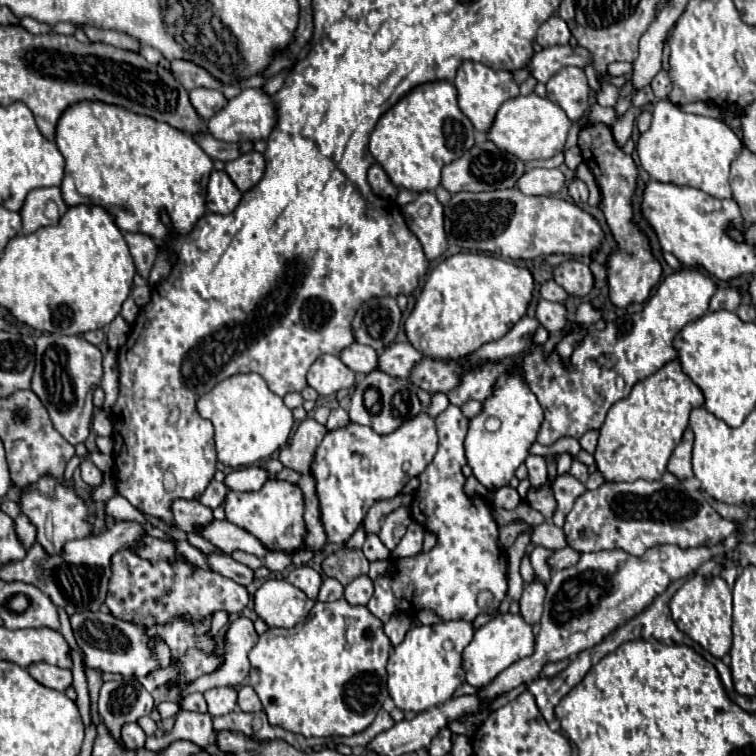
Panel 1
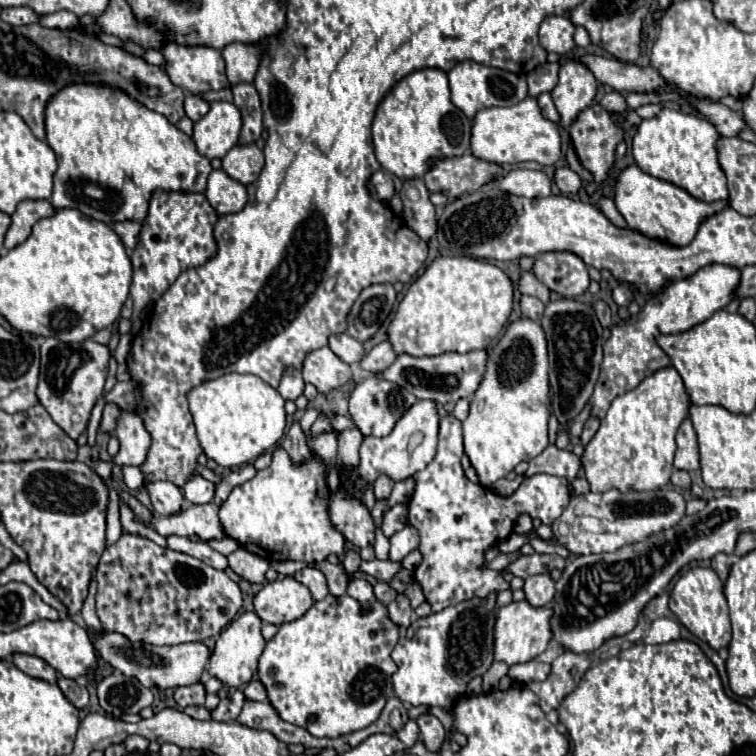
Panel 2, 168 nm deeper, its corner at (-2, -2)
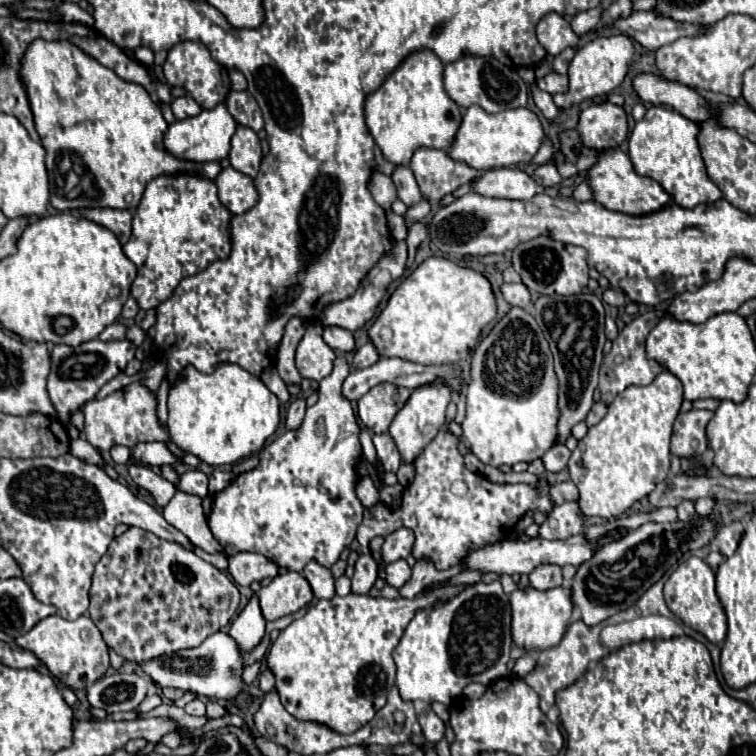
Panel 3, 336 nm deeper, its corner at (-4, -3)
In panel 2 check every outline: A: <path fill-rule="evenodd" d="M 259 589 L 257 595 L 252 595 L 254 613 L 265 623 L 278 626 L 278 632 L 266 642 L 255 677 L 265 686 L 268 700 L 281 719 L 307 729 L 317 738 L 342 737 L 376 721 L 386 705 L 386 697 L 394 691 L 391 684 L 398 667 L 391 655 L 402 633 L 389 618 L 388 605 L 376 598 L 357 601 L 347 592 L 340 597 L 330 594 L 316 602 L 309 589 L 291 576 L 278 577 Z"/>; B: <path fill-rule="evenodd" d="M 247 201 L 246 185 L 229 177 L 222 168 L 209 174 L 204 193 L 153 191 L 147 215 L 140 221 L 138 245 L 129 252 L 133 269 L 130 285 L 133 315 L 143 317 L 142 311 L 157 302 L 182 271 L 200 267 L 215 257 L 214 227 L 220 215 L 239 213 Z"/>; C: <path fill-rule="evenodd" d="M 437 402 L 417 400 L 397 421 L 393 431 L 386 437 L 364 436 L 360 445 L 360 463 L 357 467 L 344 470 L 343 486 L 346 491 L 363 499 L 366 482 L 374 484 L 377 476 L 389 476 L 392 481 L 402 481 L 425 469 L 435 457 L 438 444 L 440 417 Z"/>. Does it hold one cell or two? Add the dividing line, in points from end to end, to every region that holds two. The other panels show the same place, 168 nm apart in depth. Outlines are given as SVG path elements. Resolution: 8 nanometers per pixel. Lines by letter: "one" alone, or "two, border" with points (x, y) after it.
A: two, border (316, 602), (302, 615), (293, 620), (283, 622), (278, 626)
B: two, border (204, 193), (210, 206), (220, 214)
C: one

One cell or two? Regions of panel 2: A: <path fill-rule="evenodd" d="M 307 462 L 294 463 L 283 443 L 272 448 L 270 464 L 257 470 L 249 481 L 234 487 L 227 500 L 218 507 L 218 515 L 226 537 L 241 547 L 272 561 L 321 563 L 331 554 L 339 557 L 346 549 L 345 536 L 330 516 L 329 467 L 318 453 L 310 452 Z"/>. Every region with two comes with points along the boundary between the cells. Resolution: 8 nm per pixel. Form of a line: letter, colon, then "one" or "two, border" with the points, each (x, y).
A: one

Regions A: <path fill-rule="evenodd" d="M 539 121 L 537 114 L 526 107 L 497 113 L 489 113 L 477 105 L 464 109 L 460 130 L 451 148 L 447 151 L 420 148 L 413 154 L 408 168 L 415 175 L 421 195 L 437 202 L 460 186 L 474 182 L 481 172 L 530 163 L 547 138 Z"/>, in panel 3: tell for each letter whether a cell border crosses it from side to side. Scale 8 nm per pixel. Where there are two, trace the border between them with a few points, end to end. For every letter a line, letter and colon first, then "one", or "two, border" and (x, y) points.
A: two, border (446, 153), (471, 165), (479, 173)

